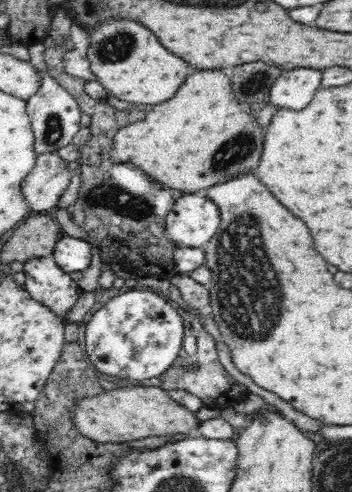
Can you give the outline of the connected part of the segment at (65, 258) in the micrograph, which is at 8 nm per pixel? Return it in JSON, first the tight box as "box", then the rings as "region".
{"box":[52,234,92,273],"region":[[[62,234],[52,256],[66,273],[83,272],[92,261],[92,245],[82,238]]]}

